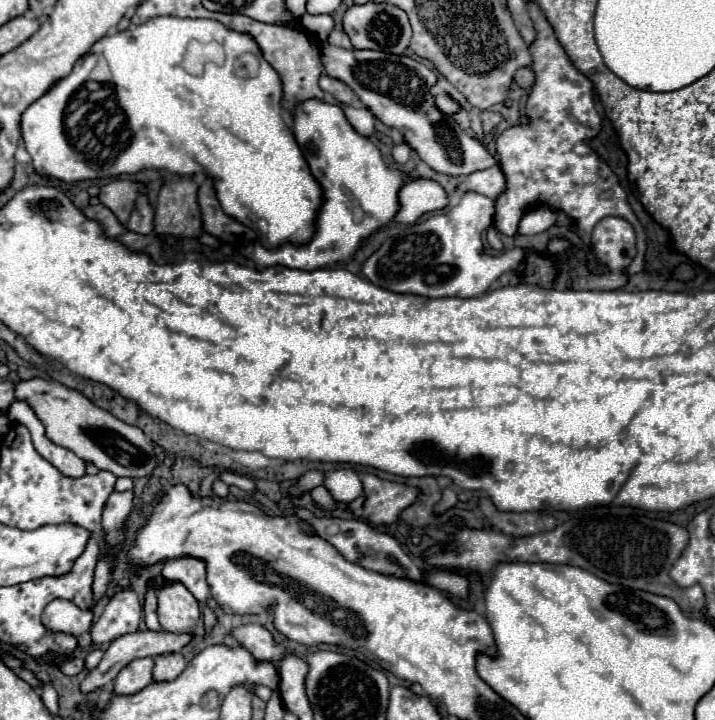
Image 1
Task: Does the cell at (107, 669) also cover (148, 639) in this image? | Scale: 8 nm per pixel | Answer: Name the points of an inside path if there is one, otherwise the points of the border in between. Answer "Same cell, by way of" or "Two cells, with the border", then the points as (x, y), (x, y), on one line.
Same cell, by way of (105, 666), (129, 650)

